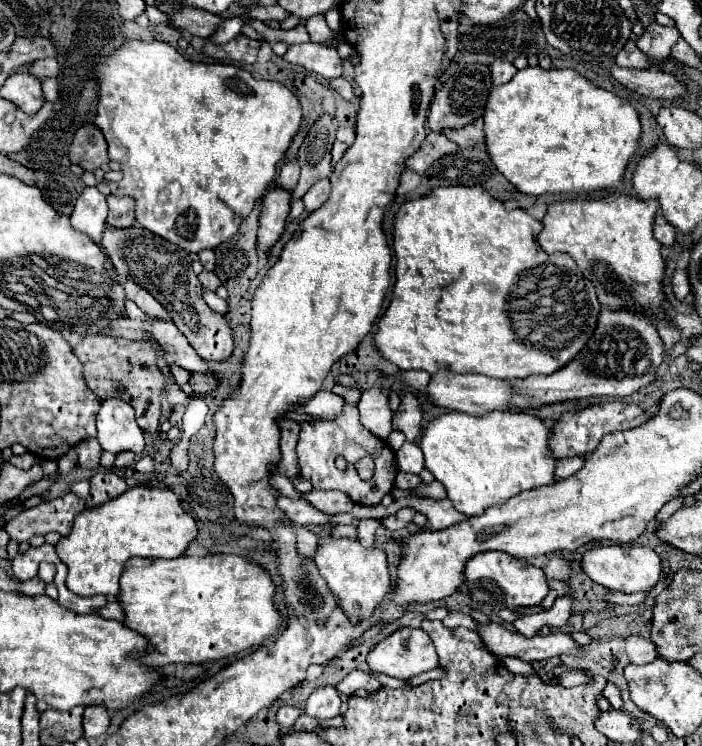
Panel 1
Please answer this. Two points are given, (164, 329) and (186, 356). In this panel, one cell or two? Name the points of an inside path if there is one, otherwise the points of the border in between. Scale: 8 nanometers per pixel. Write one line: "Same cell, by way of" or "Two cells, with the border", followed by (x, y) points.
Same cell, by way of (176, 343)

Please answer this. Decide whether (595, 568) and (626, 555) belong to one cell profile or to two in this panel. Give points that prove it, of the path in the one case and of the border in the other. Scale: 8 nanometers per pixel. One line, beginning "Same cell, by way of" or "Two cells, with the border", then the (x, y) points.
Same cell, by way of (616, 577)

